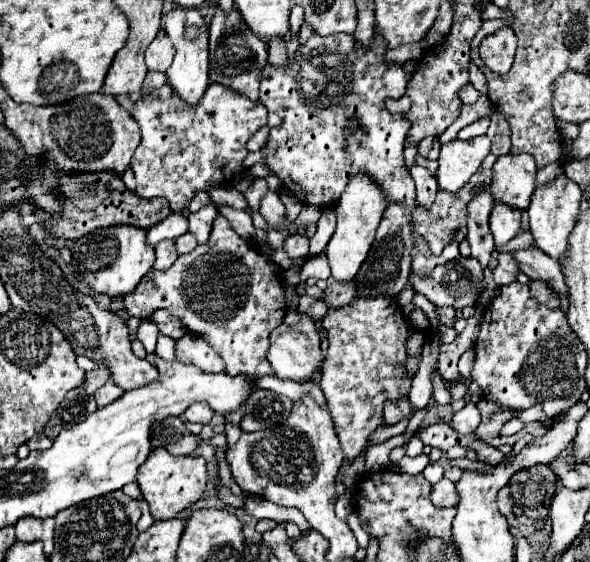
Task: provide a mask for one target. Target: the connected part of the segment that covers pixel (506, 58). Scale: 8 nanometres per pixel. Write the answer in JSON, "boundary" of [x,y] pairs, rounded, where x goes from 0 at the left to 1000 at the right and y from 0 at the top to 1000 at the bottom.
{"boundary":[[[858,48],[827,62],[817,80],[814,80],[814,101],[817,109],[837,123],[837,130],[861,130],[871,109],[871,94],[875,94],[875,62],[871,59],[858,59]]]}

